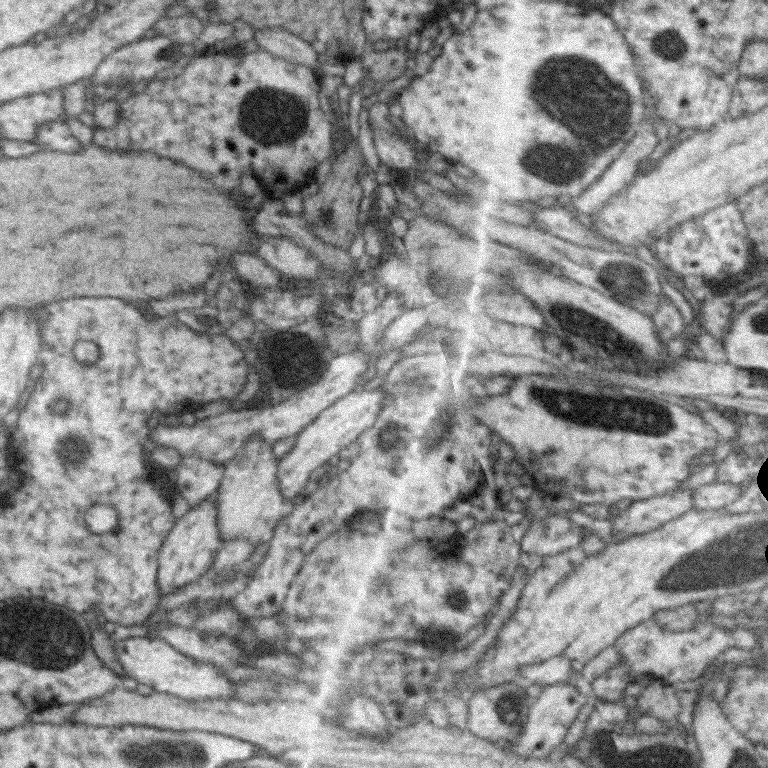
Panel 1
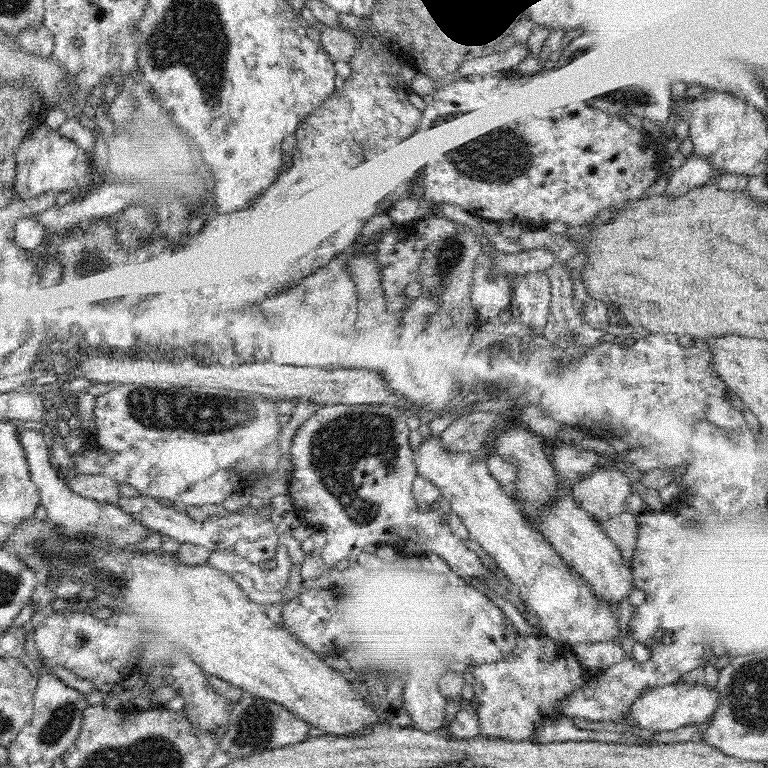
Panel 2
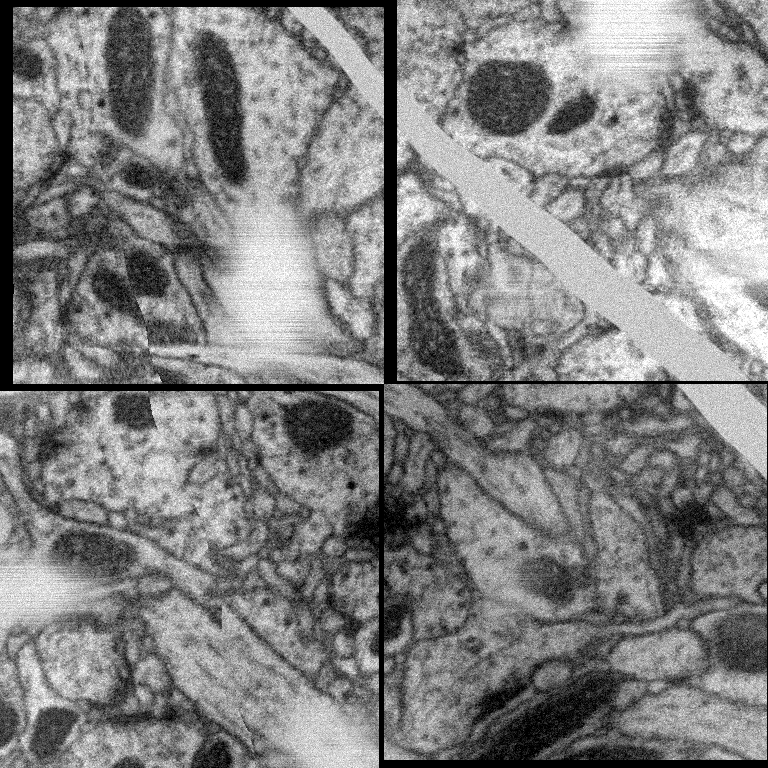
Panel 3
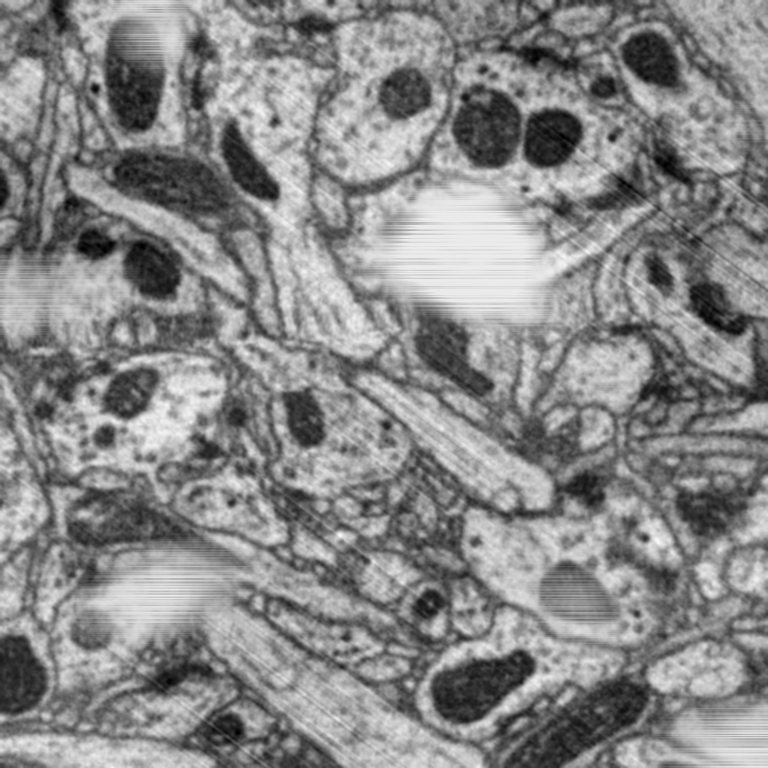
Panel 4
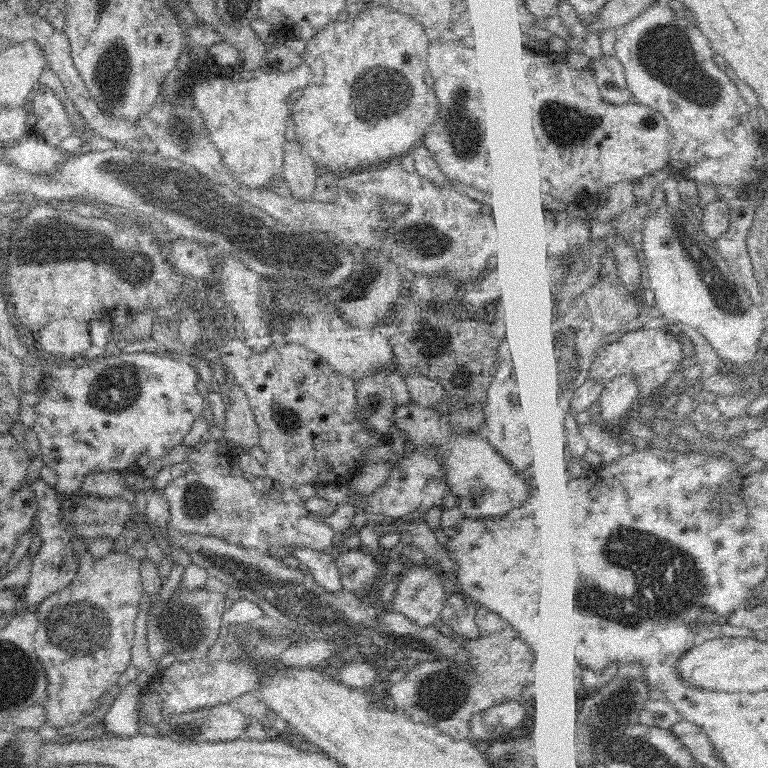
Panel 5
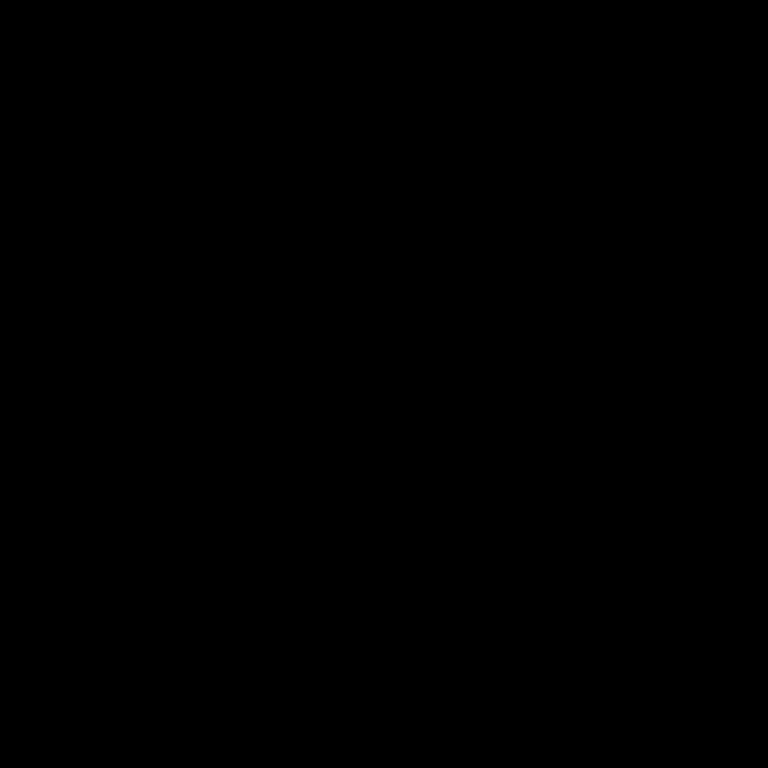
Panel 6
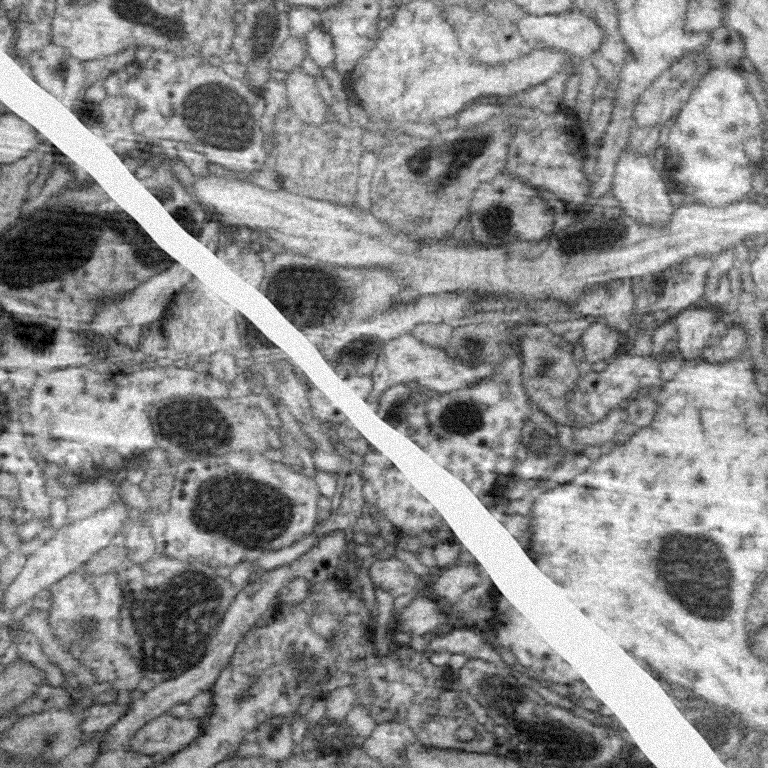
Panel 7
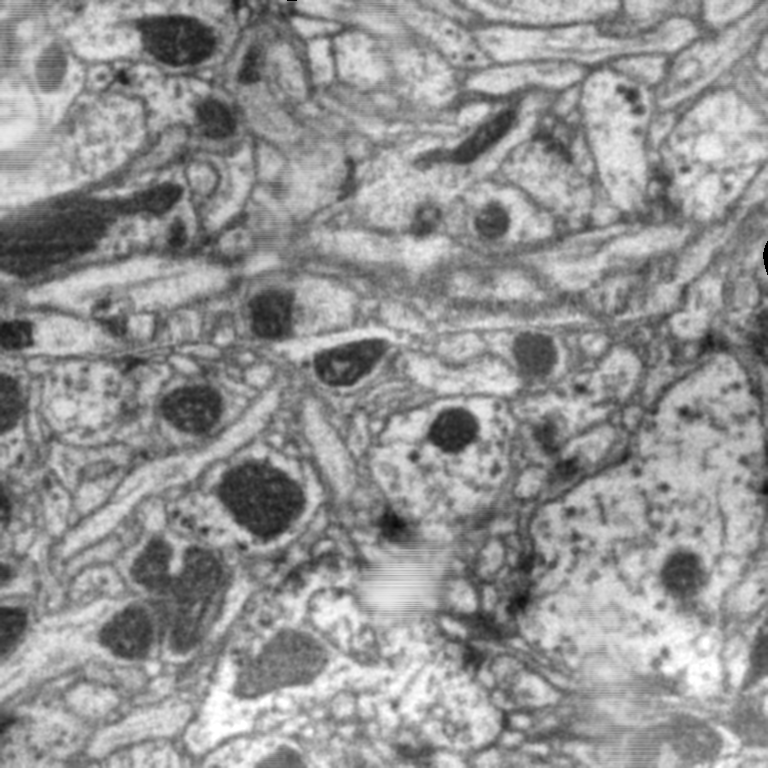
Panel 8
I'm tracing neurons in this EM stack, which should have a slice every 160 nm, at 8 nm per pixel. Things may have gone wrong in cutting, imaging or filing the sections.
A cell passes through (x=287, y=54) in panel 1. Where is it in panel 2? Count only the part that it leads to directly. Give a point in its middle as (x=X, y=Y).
(x=507, y=60)

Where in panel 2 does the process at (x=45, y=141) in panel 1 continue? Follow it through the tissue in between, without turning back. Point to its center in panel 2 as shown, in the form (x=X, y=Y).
(x=694, y=174)

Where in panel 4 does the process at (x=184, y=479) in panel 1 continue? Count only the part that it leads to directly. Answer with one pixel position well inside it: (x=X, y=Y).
(x=598, y=425)

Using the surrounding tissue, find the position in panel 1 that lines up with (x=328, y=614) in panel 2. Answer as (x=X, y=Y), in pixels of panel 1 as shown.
(x=451, y=594)

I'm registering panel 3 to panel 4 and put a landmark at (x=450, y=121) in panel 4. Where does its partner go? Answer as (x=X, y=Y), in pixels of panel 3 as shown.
(x=469, y=92)

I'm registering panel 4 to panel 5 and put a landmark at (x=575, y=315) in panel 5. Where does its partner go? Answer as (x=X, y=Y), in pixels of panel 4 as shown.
(x=553, y=316)

